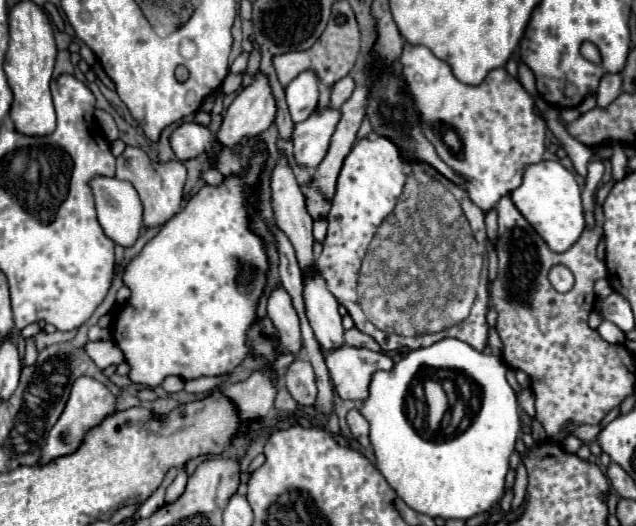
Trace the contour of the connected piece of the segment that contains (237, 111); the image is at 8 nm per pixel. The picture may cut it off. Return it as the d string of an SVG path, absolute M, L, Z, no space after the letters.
M256 74L254 76L254 82L244 88L236 100L230 104L230 108L226 110L224 114L224 120L222 120L222 126L220 130L216 132L216 138L214 138L214 146L212 146L212 158L210 158L210 166L216 166L216 158L218 154L228 148L228 150L234 150L242 138L248 138L248 136L258 136L260 132L264 132L272 122L274 122L274 116L276 116L276 104L274 104L274 96L270 92L270 84L268 84L268 78L264 74Z

